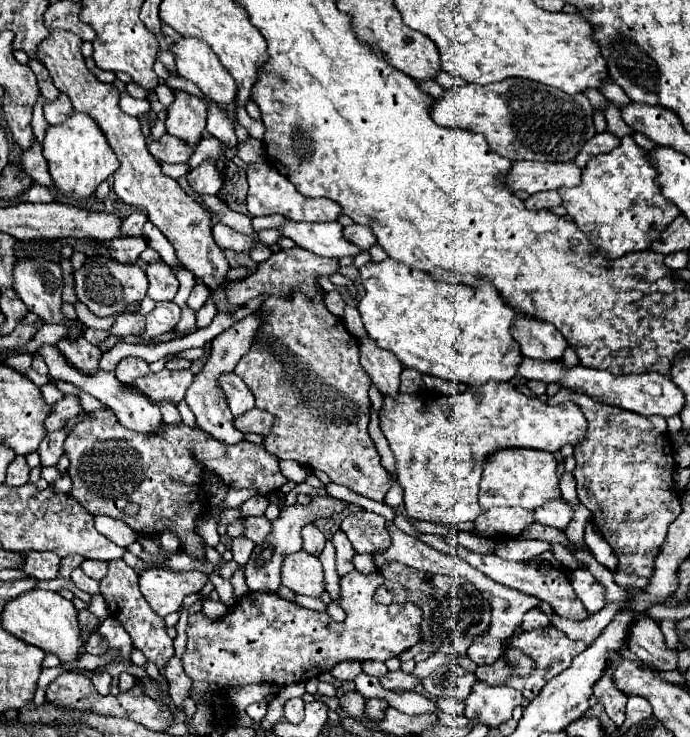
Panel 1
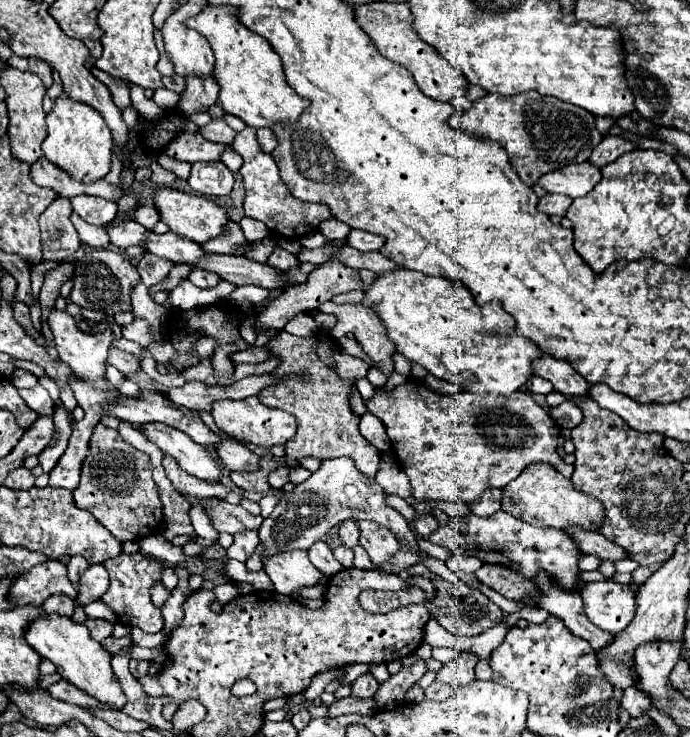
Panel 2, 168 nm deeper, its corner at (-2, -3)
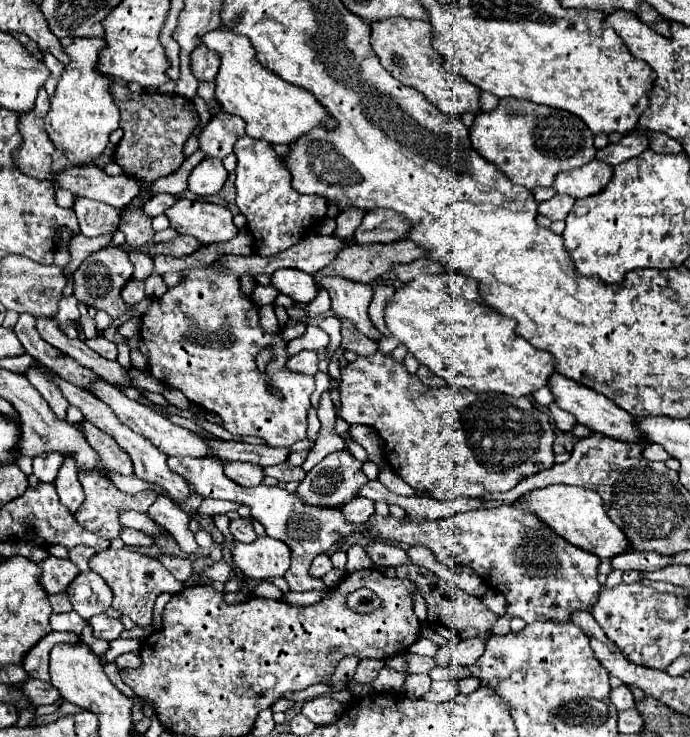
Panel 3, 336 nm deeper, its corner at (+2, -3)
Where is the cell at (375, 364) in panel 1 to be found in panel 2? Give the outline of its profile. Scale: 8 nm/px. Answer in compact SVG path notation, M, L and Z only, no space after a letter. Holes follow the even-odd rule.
M324 302L318 310L334 314L338 318L338 324L330 330L332 336L344 336L352 332L362 350L376 362L376 368L386 376L392 374L392 354L396 352L396 348L392 340L388 340L388 334L384 332L384 324L380 324L380 318L366 304L338 306L332 302Z

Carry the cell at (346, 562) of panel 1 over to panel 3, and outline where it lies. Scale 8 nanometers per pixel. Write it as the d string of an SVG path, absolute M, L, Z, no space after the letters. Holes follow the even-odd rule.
M360 496L360 498L344 504L342 506L342 514L344 514L344 520L348 524L360 526L360 524L364 524L364 520L368 520L368 516L374 514L374 502Z

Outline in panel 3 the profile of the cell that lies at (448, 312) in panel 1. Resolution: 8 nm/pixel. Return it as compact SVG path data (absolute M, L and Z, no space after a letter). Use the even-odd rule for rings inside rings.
M418 274L414 280L406 282L402 288L398 288L398 290L392 294L392 298L388 300L388 304L386 304L386 308L384 308L384 322L386 322L386 328L392 332L392 336L394 336L400 344L404 344L404 346L408 348L408 352L412 352L414 358L416 358L420 364L428 366L436 376L444 378L444 380L446 380L450 386L454 386L454 388L466 388L466 390L470 390L470 392L500 392L500 394L508 394L508 396L530 396L534 390L546 386L548 376L554 372L554 356L548 354L548 352L544 352L544 350L534 348L534 346L532 346L528 340L524 340L522 336L516 336L516 332L514 332L516 320L506 318L506 316L498 314L496 310L486 308L486 306L482 304L482 298L478 296L476 282L474 282L474 280L468 280L468 278L460 276L460 274L442 274L442 276L440 276L440 274Z

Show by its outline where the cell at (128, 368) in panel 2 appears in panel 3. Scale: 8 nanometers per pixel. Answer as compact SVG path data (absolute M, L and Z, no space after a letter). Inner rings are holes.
M96 336L96 338L90 338L90 340L84 340L88 344L88 348L92 348L94 352L98 352L100 356L108 358L108 360L116 360L118 356L118 350L116 350L116 344L114 342L108 342L106 338L102 336Z

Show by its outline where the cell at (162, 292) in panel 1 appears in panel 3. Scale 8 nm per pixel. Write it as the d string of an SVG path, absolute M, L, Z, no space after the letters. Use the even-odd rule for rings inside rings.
M132 250L130 252L130 262L134 264L134 276L132 278L136 278L136 280L146 280L154 272L154 262L146 252Z

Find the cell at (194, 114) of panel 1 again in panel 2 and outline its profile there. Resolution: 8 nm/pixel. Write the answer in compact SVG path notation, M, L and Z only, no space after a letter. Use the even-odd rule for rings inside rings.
M188 76L186 92L180 96L178 108L184 116L204 112L210 104L218 102L218 84L212 76Z

